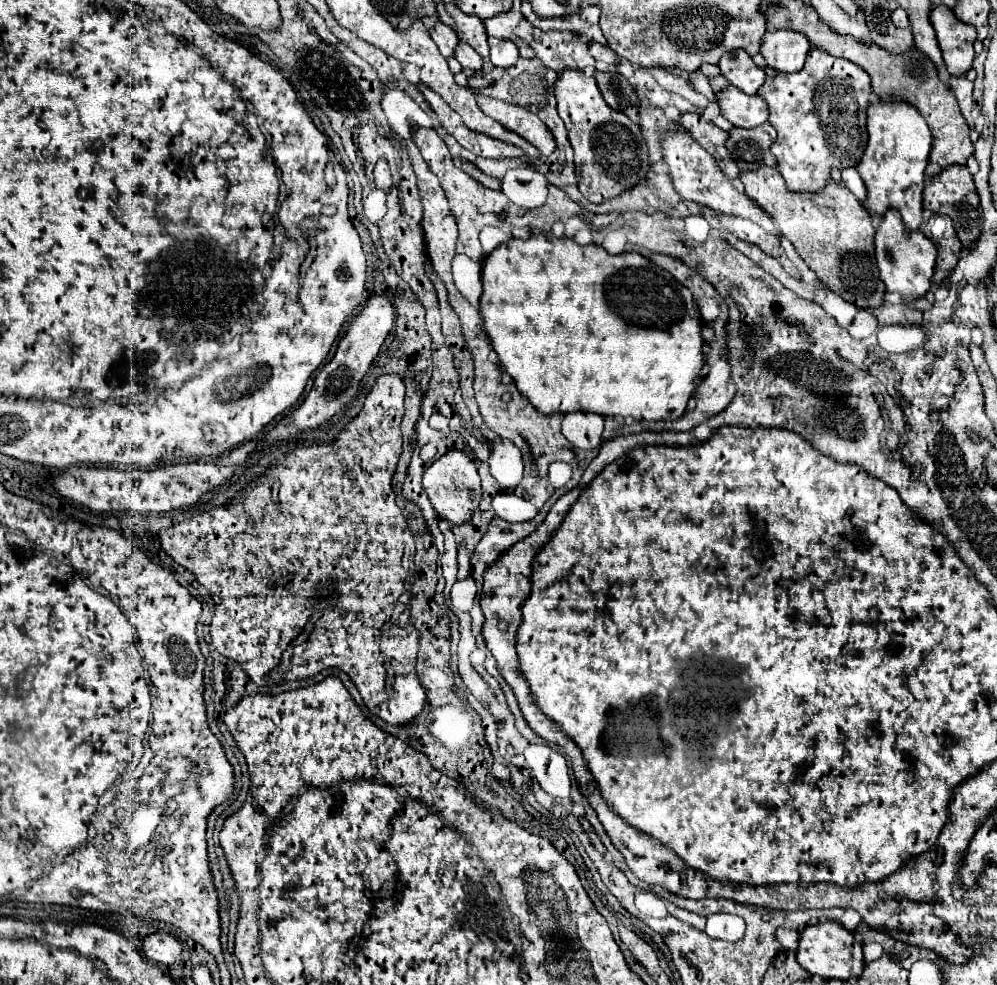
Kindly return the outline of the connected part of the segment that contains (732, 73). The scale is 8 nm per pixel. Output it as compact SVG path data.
M736 49L732 53L726 53L718 63L722 75L736 85L746 95L754 95L758 87L764 83L764 71L754 65L752 57L744 53L744 49Z

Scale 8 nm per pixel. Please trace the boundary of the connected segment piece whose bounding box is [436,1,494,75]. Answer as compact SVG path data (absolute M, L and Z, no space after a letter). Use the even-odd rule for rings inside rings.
M438 1L436 5L438 9L438 19L444 21L444 25L452 27L460 41L468 43L470 47L474 47L482 57L484 57L484 75L490 75L492 73L492 65L490 65L490 59L488 59L488 43L486 43L486 29L484 29L484 23L480 17L472 17L472 15L466 15L462 13L458 7L450 7L442 1Z

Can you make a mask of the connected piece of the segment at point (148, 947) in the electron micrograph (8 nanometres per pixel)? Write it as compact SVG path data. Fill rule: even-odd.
M154 933L144 937L144 953L150 961L160 963L160 965L174 965L176 959L180 957L182 945L176 941L172 935L166 933Z

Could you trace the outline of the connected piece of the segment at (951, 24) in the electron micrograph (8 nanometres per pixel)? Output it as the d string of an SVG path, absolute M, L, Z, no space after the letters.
M942 5L932 7L930 23L936 31L948 73L964 75L972 67L972 43L976 41L976 29L972 29L972 25L956 21L954 13Z

